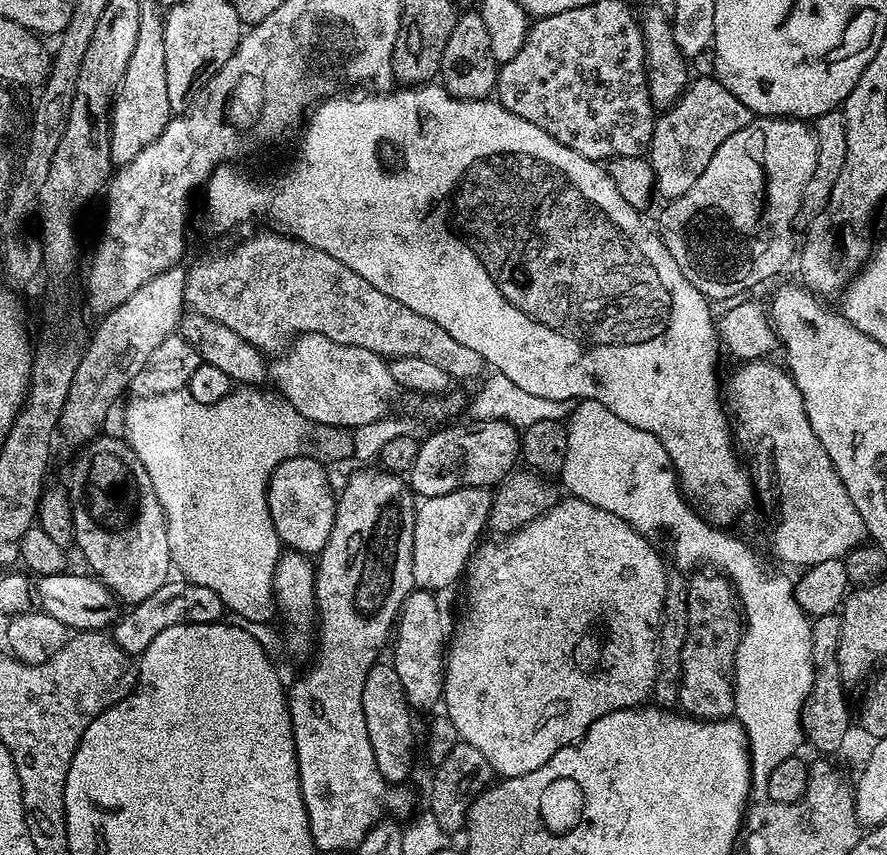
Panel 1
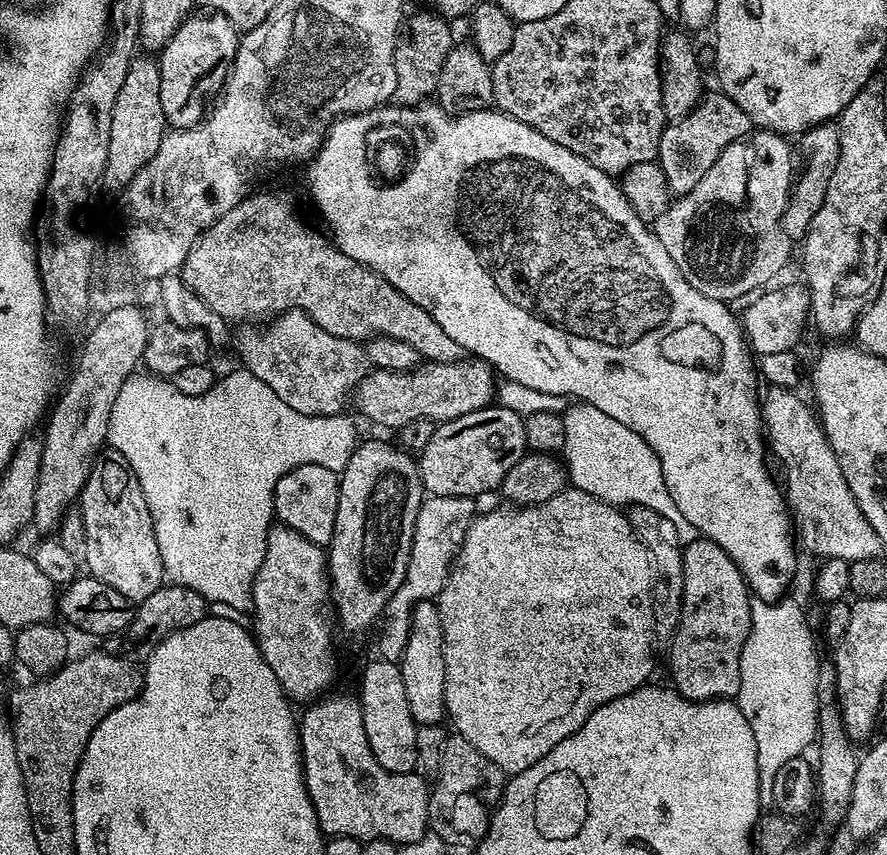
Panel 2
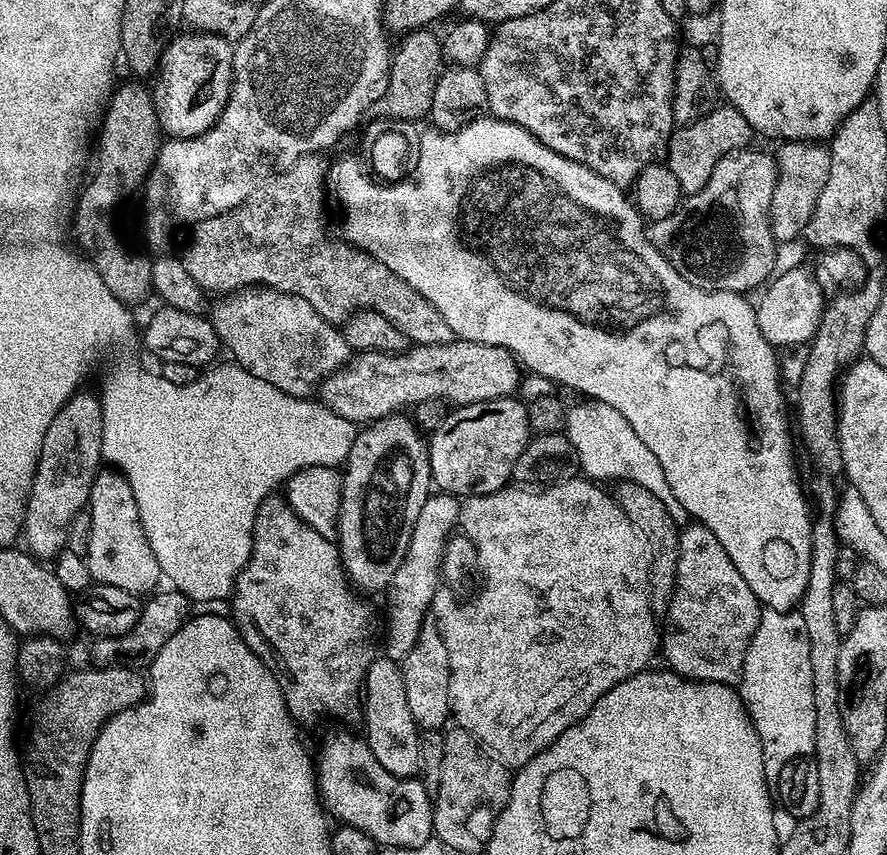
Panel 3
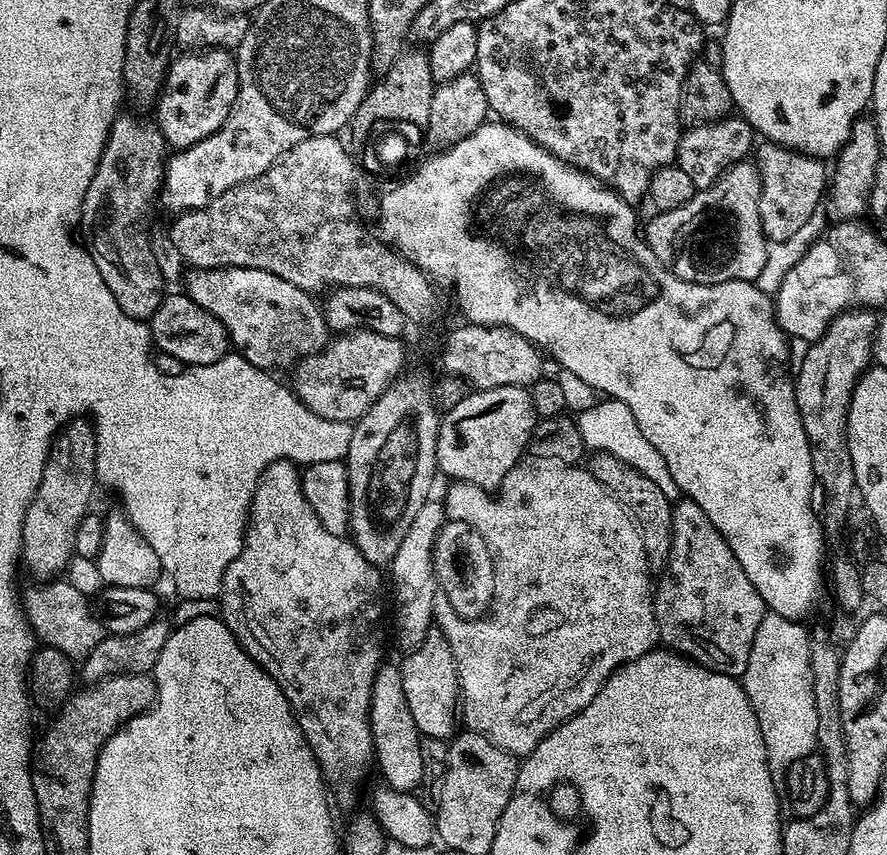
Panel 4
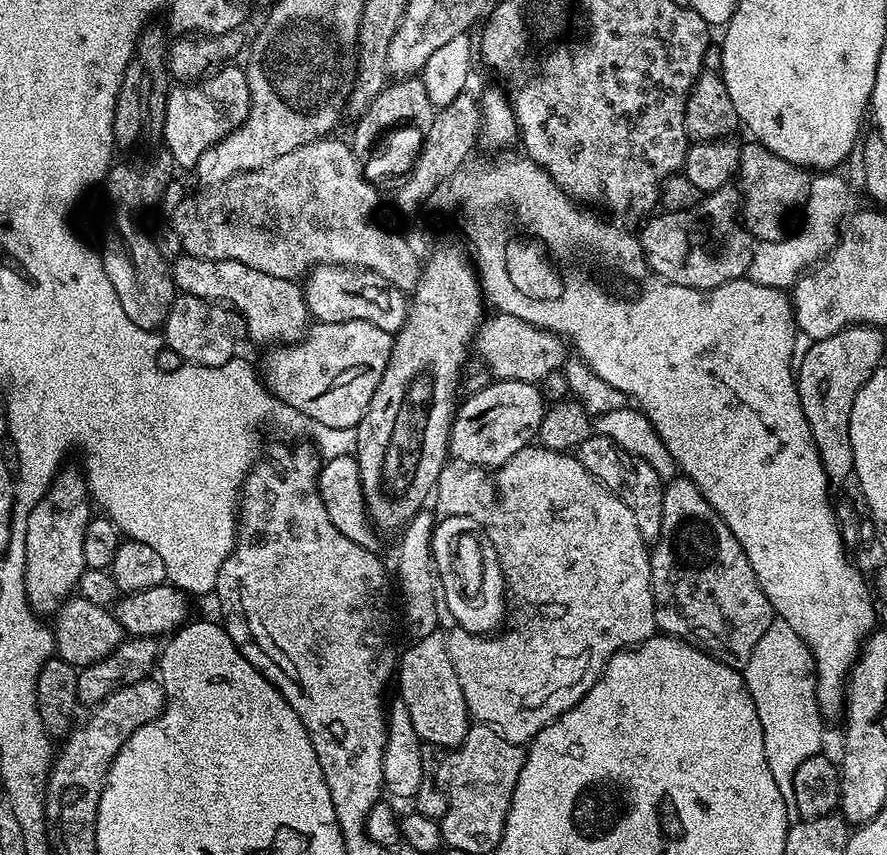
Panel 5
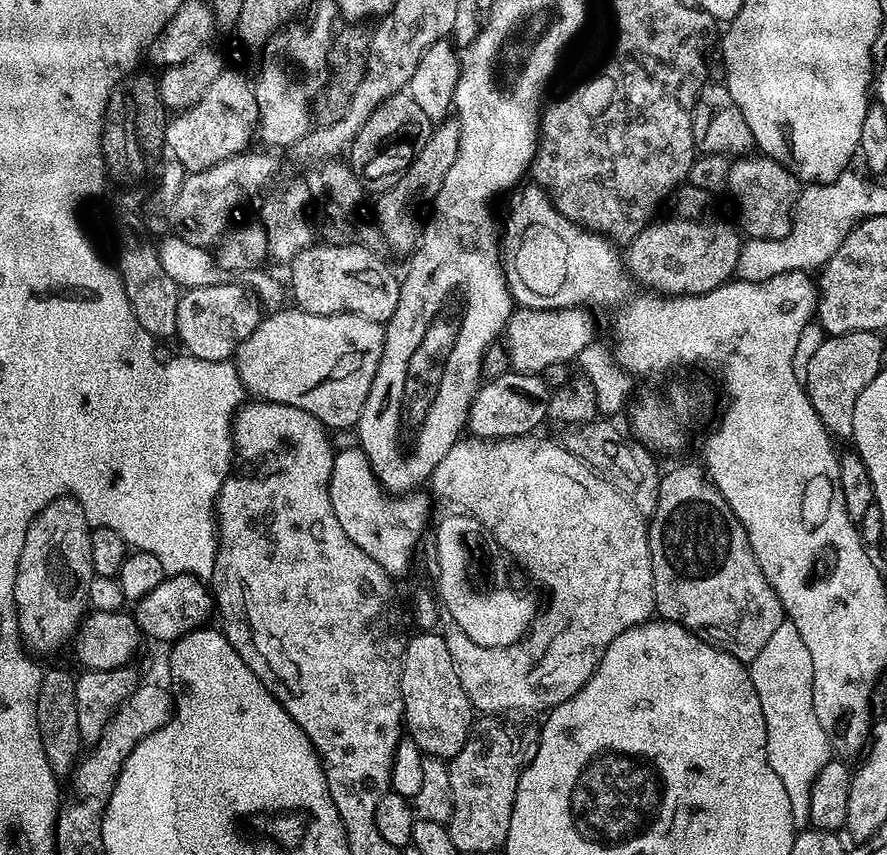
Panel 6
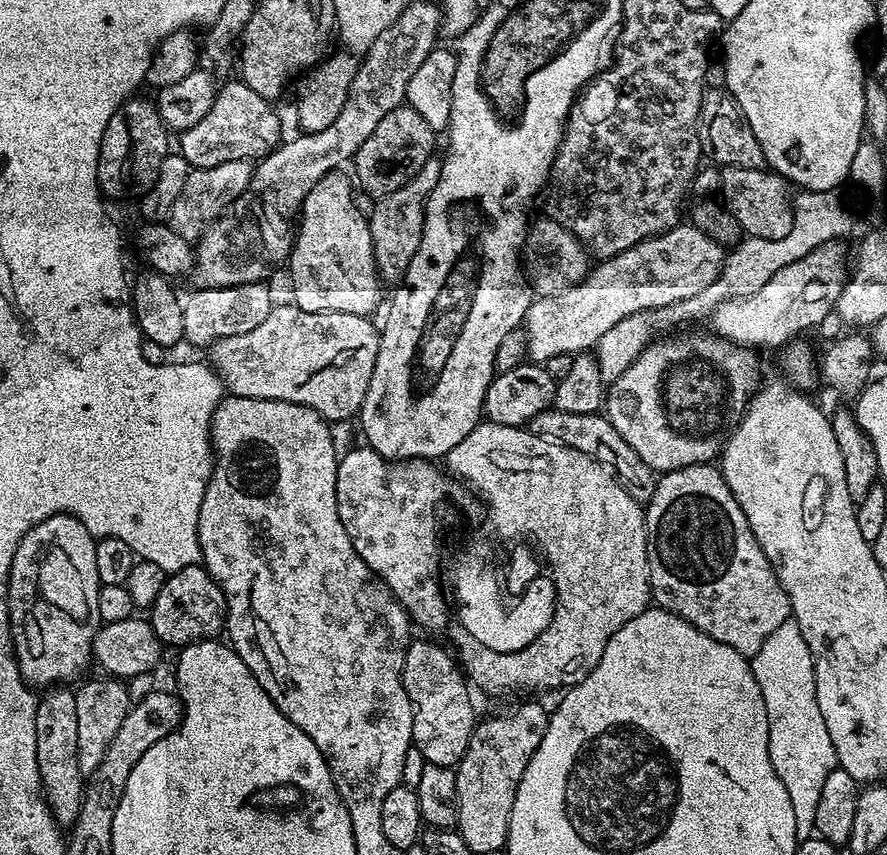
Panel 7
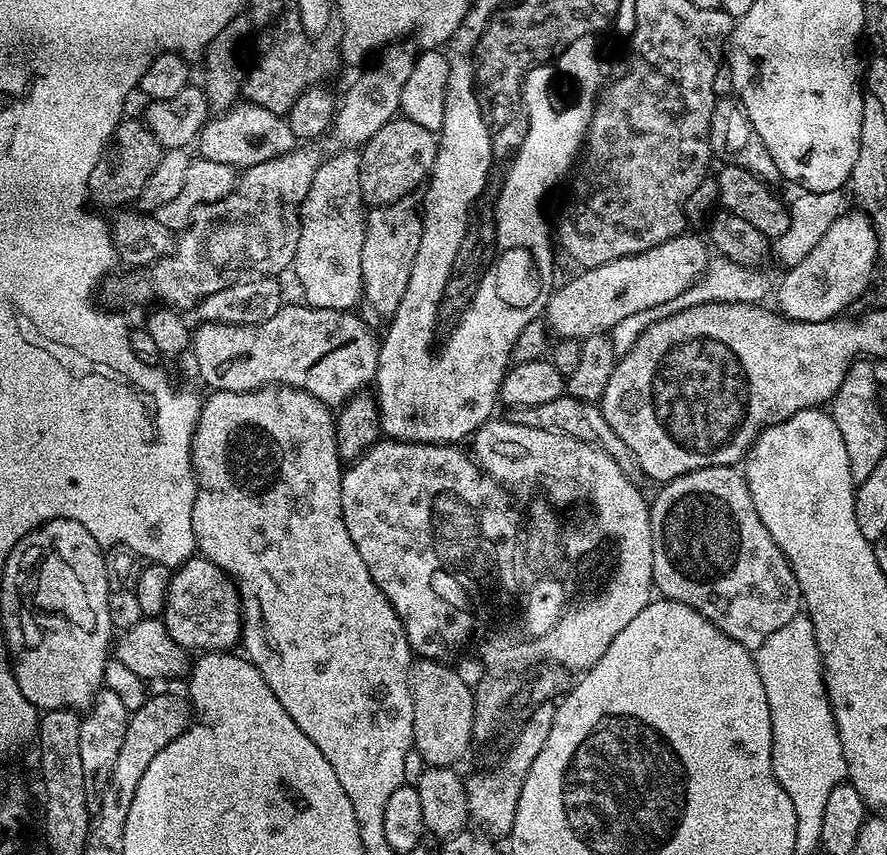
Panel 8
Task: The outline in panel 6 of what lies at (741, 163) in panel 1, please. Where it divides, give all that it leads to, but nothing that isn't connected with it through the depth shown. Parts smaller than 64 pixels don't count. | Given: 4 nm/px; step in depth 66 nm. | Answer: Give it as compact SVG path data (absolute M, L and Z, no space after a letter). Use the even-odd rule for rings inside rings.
M663 218L657 219L651 224L641 230L640 233L634 237L631 244L627 245L626 248L626 268L630 273L633 281L639 282L640 280L645 289L655 290L660 294L667 294L669 296L701 296L706 294L710 290L714 290L718 286L728 283L729 280L733 279L737 275L737 268L739 266L739 254L742 247L742 236L739 231L731 223L723 224L720 220L704 220L704 219L695 219L695 220L685 220L683 218L675 218L676 220L663 220Z

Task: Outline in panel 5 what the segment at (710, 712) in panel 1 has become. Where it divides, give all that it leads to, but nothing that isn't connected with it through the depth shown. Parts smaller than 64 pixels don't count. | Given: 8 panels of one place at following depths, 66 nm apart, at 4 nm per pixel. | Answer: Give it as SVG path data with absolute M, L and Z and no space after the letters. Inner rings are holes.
M673 478L664 484L660 539L655 541L654 547L650 552L650 559L652 562L652 593L656 599L657 629L665 636L676 636L679 640L689 641L703 648L705 652L711 652L713 656L723 658L733 665L740 666L748 661L750 654L754 654L754 646L758 646L758 638L762 638L762 634L766 634L766 630L772 625L774 619L772 603L766 598L766 594L762 594L762 586L758 586L758 578L754 578L754 570L750 566L750 562L746 558L738 538L734 538L730 526L726 526L724 519L717 514L714 506L710 506L710 502L698 490L698 486L693 480Z

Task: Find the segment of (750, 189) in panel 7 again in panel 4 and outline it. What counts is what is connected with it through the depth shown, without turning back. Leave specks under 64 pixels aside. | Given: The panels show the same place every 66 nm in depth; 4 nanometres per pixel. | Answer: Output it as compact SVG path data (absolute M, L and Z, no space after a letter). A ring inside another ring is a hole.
M760 142L754 148L754 163L760 175L758 214L764 235L771 243L794 238L816 209L821 207L830 179L829 169L824 169L825 161L807 156L804 152L795 152L793 148L783 148L780 144Z

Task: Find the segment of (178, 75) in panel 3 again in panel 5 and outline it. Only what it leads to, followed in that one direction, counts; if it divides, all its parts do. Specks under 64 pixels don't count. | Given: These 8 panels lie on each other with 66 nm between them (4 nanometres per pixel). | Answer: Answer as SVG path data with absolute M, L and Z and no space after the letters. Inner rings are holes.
M232 62L225 63L211 74L205 75L199 82L192 82L187 86L176 86L180 88L173 87L169 91L162 141L164 140L163 147L171 154L172 163L177 169L195 169L200 155L212 145L217 144L226 134L233 132L246 118L250 108L250 90L243 67L236 65L235 68L234 65L235 63Z

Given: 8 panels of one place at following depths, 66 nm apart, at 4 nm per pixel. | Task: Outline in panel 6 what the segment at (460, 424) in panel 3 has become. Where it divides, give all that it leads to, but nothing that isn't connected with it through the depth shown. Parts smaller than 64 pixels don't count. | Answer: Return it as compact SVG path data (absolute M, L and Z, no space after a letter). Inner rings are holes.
M509 370L485 381L477 389L468 410L467 429L477 439L497 440L529 435L541 421L547 419L550 396L548 384L541 375Z

